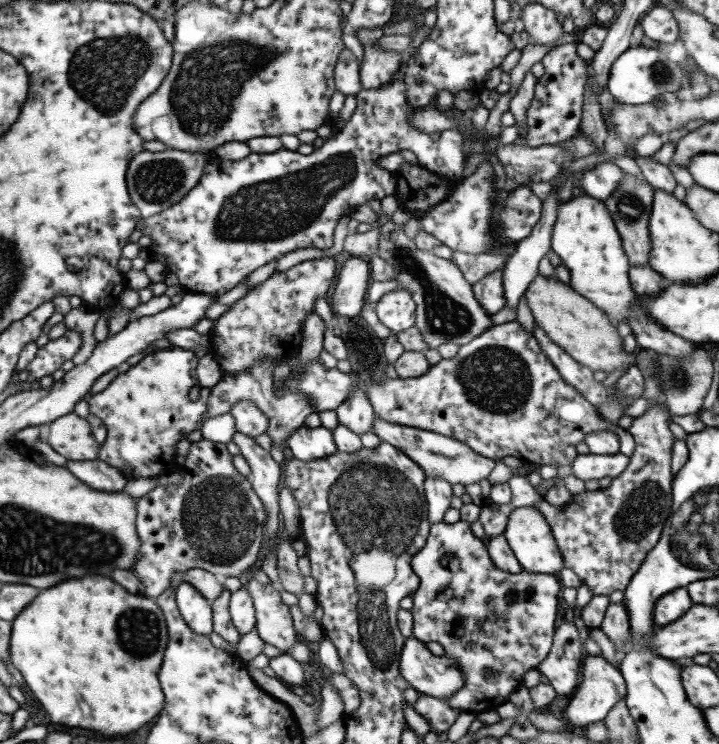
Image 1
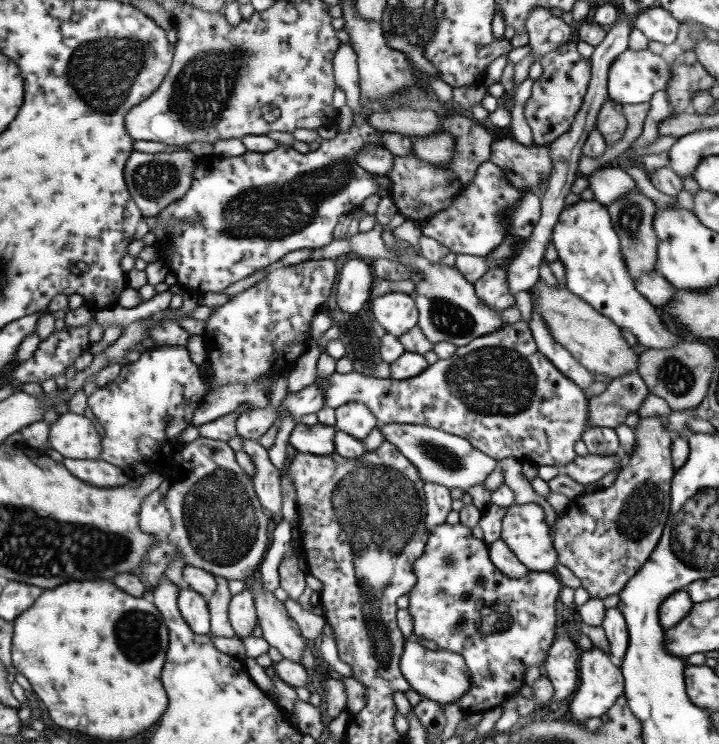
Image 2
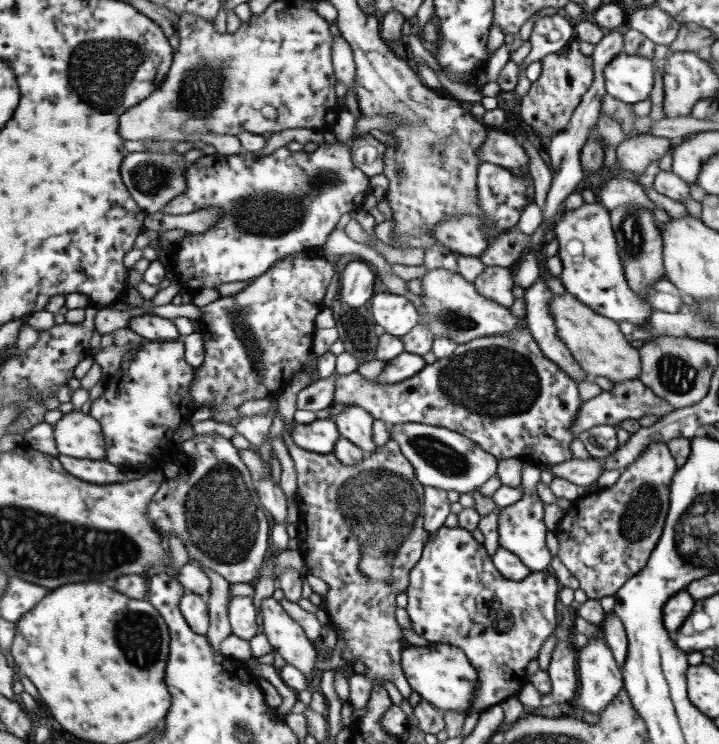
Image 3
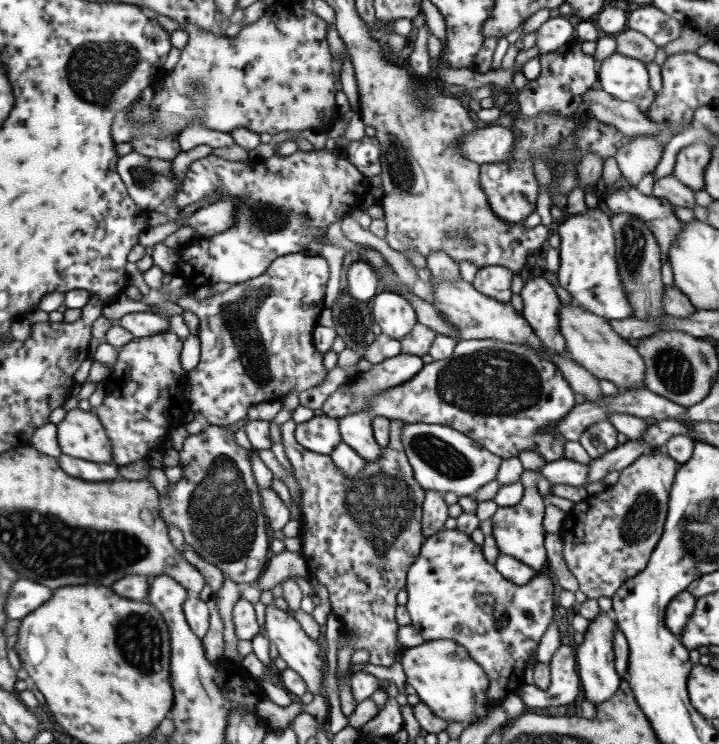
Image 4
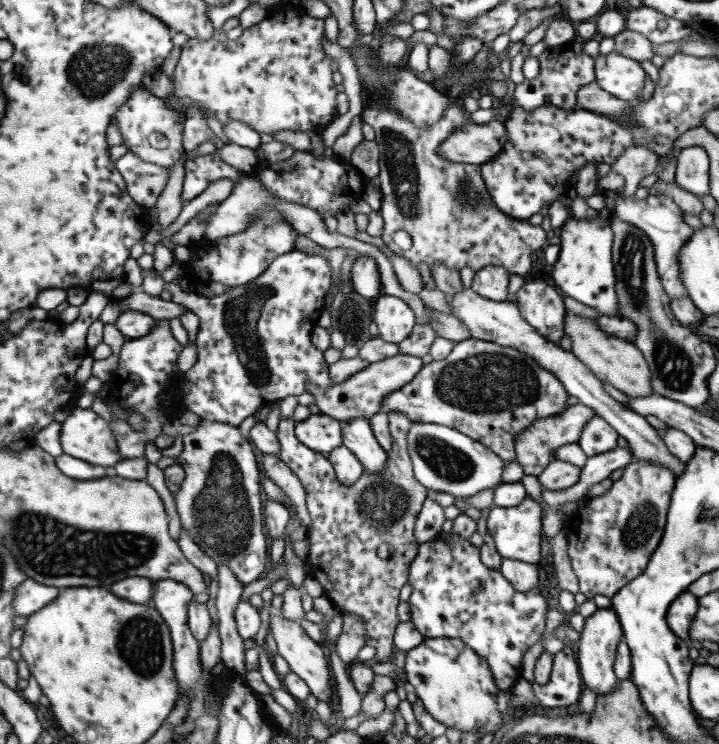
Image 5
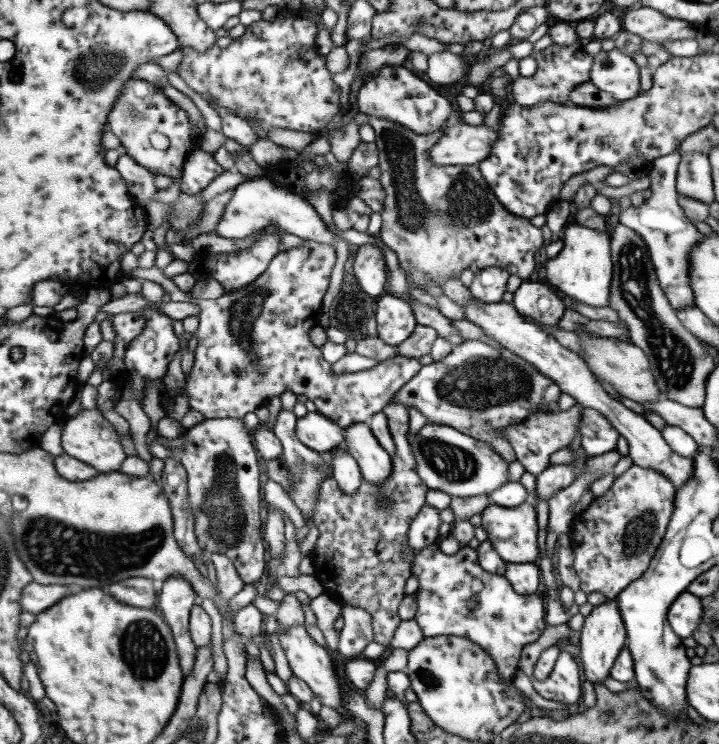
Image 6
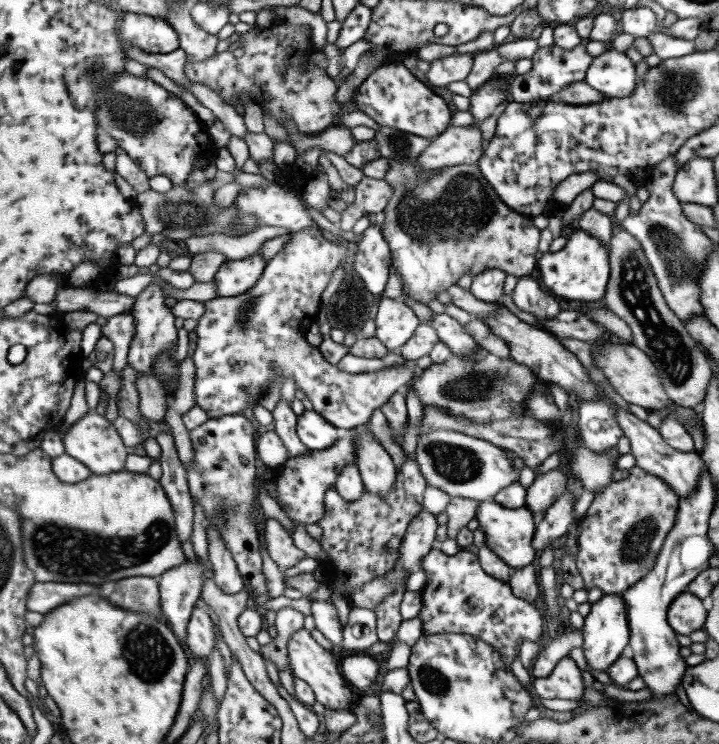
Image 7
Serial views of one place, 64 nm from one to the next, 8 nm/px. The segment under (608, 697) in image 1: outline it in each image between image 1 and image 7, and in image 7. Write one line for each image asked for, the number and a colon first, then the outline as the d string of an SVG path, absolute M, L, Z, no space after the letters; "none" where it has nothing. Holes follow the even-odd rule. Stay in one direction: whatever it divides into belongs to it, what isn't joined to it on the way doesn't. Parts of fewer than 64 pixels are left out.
2: M589 648L587 652L581 652L579 656L579 686L569 704L569 712L579 724L587 722L589 718L601 718L611 708L611 704L619 696L623 696L623 690L625 690L623 674L619 666L615 666L611 656L599 648Z
3: M591 638L579 652L577 652L577 678L579 678L579 692L575 696L575 706L583 712L601 714L607 704L623 690L623 674L615 664L609 648L605 646L605 638Z
4: M599 614L595 616L589 626L587 626L587 632L583 634L583 642L579 646L575 646L575 660L577 660L577 674L579 674L579 682L583 686L583 692L581 692L581 700L589 700L593 706L597 704L603 704L605 700L609 700L619 684L621 684L621 676L615 672L615 654L613 654L613 648L611 648L611 642L613 642L613 636L617 632L617 624L607 616L607 614Z
5: M597 608L583 626L583 632L579 634L579 642L573 646L575 656L577 656L577 666L579 666L579 674L581 680L585 682L587 688L591 688L591 692L595 692L595 696L603 696L613 692L613 688L617 686L615 682L619 680L613 672L615 666L615 650L617 644L623 640L623 630L619 624L619 616L615 614L615 610L609 608Z
6: M605 600L599 606L593 606L591 614L585 618L581 632L577 632L577 646L579 646L579 666L583 670L583 674L587 676L587 680L595 686L603 686L603 680L609 676L609 670L613 668L619 652L625 646L625 626L623 626L623 618L617 606L617 600Z
7: M607 594L601 596L597 602L591 604L591 612L583 620L581 628L583 638L583 658L593 670L607 672L607 668L623 654L627 654L627 642L629 642L629 626L627 626L627 604L621 598L621 594Z

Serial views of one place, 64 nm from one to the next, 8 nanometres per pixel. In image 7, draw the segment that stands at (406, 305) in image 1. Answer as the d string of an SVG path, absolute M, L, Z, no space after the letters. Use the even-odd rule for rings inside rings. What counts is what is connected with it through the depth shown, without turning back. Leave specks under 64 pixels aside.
M381 298L375 316L375 338L387 346L389 352L397 352L419 326L419 318L403 302Z

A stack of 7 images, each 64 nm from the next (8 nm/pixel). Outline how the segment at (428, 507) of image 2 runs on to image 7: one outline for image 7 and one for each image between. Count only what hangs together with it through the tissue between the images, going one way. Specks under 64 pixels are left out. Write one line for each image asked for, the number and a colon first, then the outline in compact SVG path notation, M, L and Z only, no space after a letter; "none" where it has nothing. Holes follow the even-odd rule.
3: M425 486L425 500L423 500L423 530L433 534L441 526L445 526L447 516L451 514L449 500L445 498L447 490Z
4: M425 490L425 500L421 508L421 538L427 540L429 536L435 536L435 532L445 530L445 520L449 518L447 514L447 504L441 498L441 492L437 490Z
5: M427 490L427 498L423 502L423 508L417 514L415 530L413 530L413 536L415 536L417 544L431 542L431 540L435 540L441 534L441 528L443 528L443 522L445 522L445 518L443 518L443 510L445 508L437 506L433 502L433 496L435 496L435 492Z
6: M423 506L419 514L411 520L407 530L407 548L413 554L419 554L423 548L439 542L439 512L433 506Z
7: M421 510L407 526L405 530L405 536L403 536L403 542L399 546L399 558L393 566L393 570L389 574L385 574L383 578L373 578L371 582L363 584L359 592L355 592L351 598L347 598L347 604L353 606L353 608L367 608L367 610L375 610L379 606L379 602L383 602L389 594L393 594L399 586L405 586L407 584L407 578L411 576L413 570L419 570L419 564L423 560L423 556L429 554L431 548L435 548L435 530L439 528L437 524L437 516Z

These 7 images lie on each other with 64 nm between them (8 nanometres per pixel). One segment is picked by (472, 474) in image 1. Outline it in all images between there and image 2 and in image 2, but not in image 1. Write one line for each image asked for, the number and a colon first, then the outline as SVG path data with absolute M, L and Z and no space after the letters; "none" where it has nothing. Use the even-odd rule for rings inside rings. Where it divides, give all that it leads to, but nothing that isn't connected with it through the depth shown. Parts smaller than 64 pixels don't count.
2: M379 424L377 428L381 428L381 434L385 434L385 442L387 444L395 444L397 450L417 468L419 478L427 484L441 484L451 488L461 488L463 492L467 492L469 488L483 484L487 480L487 476L497 468L497 460L479 452L477 448L473 448L465 438L443 432L439 428L431 428L431 426L423 426L423 424Z

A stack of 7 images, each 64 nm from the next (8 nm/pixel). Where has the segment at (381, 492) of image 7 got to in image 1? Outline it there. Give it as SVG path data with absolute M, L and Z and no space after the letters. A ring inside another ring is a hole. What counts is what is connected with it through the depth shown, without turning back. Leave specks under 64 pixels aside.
M355 386L351 390L351 396L337 408L337 422L343 424L347 430L351 430L357 436L371 432L375 424L375 412L363 388Z

